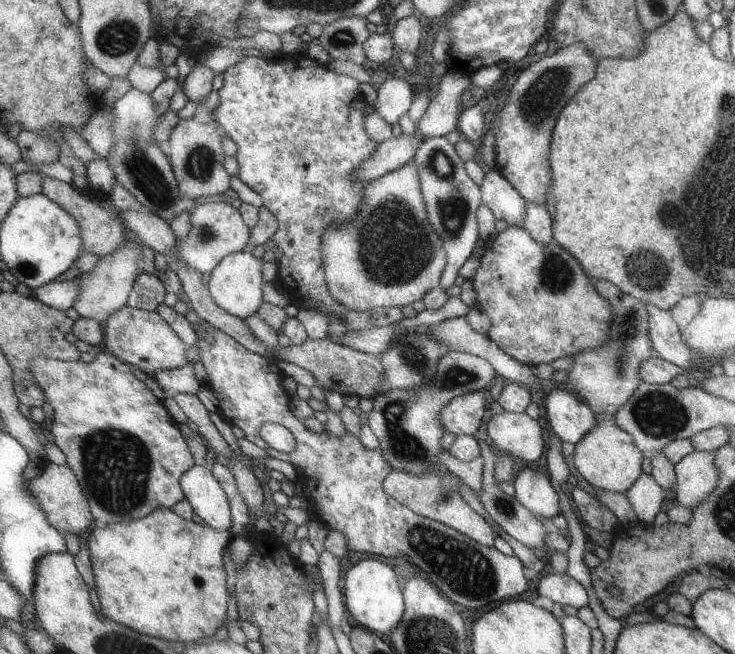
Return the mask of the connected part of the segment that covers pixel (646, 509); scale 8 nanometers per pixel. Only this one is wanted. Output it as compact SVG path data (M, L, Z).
M644 473L625 495L639 521L644 524L653 523L667 500L667 492L656 484L651 475Z

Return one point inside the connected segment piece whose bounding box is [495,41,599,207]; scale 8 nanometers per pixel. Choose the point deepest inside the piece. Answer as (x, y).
(530, 111)

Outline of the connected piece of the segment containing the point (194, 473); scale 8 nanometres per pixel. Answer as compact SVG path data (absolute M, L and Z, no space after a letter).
M192 466L180 478L185 498L206 525L218 531L232 527L231 507L218 480L204 466Z

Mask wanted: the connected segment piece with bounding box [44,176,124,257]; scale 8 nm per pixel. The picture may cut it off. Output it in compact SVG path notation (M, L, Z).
M46 176L44 183L45 194L54 199L65 210L68 210L78 220L82 228L84 253L90 252L102 257L117 250L117 247L124 240L124 236L122 236L124 230L122 230L122 224L120 224L118 216L112 212L112 208L94 200L90 193L80 192L72 183L66 184L62 180L56 180L48 176Z

